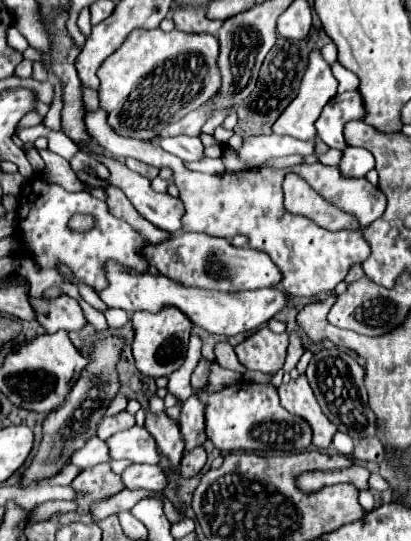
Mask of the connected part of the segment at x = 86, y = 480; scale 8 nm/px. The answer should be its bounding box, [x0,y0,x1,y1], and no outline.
[73,464,121,514]

